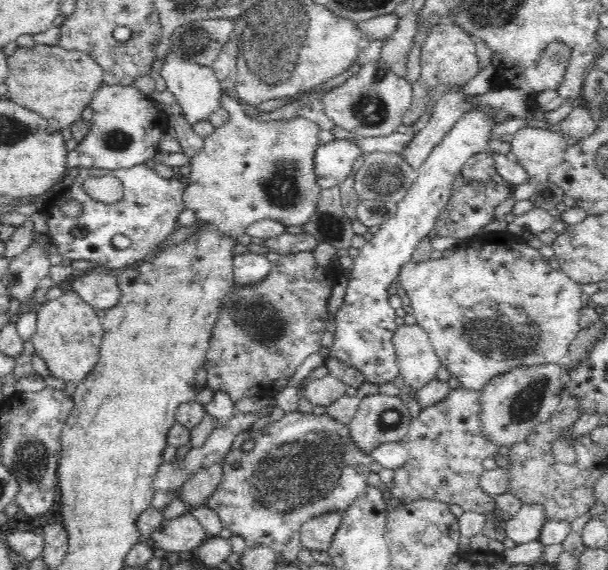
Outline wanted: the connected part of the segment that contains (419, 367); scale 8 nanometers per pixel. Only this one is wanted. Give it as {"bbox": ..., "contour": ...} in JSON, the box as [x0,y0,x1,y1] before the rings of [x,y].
{"bbox":[393,324,442,394],"contour":[[[418,324],[399,326],[393,338],[399,374],[404,379],[403,383],[410,385],[411,394],[416,394],[437,379],[436,373],[442,362],[427,331]]]}

